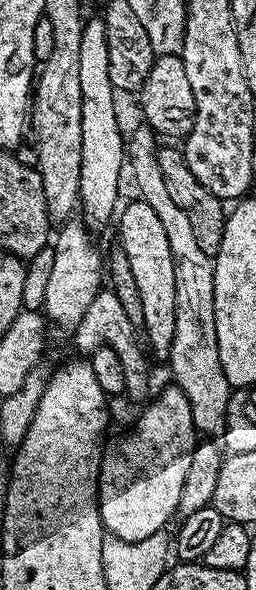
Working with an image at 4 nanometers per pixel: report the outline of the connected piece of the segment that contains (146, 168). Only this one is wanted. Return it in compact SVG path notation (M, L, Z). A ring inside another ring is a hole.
M142 124L134 135L128 138L128 161L133 166L137 182L140 183L142 192L141 200L156 211L160 224L168 235L168 247L172 247L172 263L176 271L176 335L172 339L168 364L174 372L173 384L188 395L188 403L192 407L192 419L195 430L202 435L218 435L226 427L226 412L228 411L228 399L232 392L232 386L224 375L224 367L220 363L220 347L216 343L216 319L214 318L214 258L204 255L196 243L195 232L188 221L188 215L180 207L176 207L175 201L168 195L167 184L160 173L157 163L157 152L160 148L156 140L156 134L147 124Z

